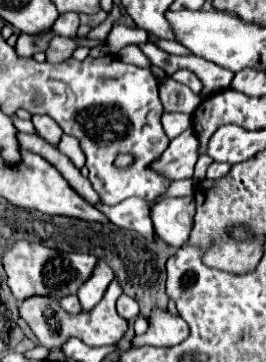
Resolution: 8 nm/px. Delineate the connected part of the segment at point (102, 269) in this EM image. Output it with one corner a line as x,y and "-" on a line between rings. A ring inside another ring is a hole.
100,262
98,268
94,270
92,278
88,282
84,282
80,286
80,290
78,290
78,300
80,300
80,306
82,306
84,312
90,310
90,308
94,308
102,300
108,284
112,280
114,280
114,274
110,272
110,268
106,268
106,264

